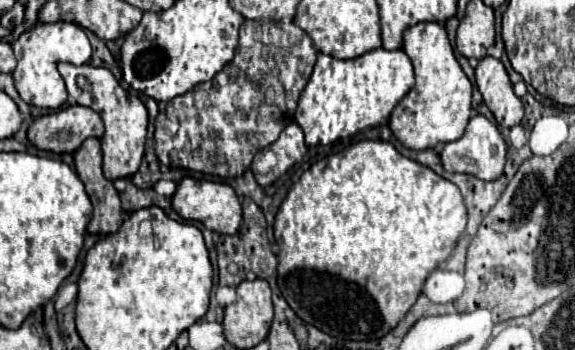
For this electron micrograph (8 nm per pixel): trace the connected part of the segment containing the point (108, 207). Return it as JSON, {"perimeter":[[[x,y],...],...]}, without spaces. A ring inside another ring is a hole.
{"perimeter":[[[87,138],[81,144],[81,148],[73,154],[73,162],[75,162],[77,176],[85,184],[85,192],[89,194],[89,198],[93,202],[93,218],[87,226],[87,232],[89,234],[99,234],[99,236],[117,232],[121,222],[123,222],[123,210],[121,210],[121,202],[119,202],[119,192],[115,190],[113,182],[107,180],[101,172],[101,146],[99,146],[99,140],[97,138]]]}

